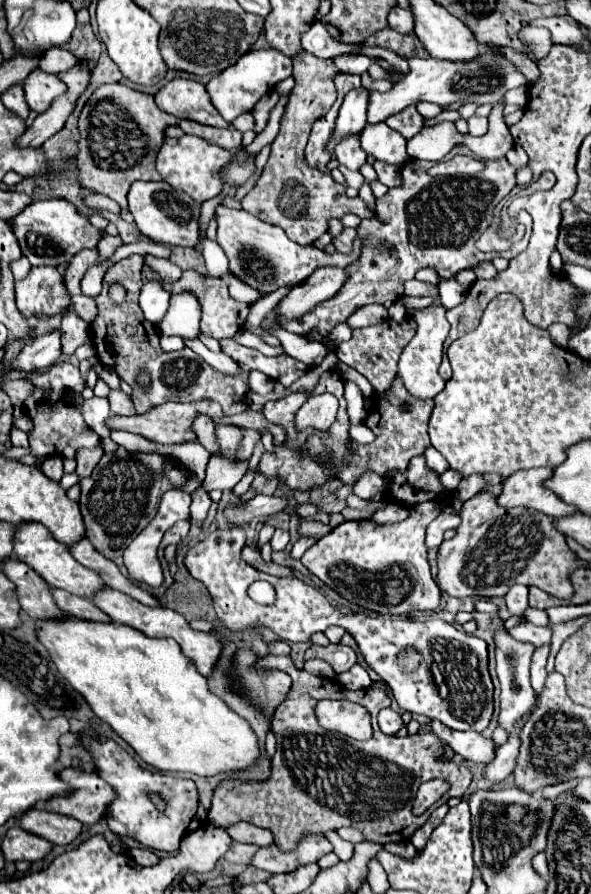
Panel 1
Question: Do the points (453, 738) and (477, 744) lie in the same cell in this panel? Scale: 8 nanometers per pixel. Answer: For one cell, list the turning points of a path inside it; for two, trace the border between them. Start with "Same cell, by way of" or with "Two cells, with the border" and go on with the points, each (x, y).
Same cell, by way of (465, 740)

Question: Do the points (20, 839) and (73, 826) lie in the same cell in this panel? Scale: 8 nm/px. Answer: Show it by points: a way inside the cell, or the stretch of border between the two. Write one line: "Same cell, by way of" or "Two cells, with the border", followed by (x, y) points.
Two cells, with the border (17, 825), (30, 832), (30, 834), (35, 834), (40, 836), (40, 838), (44, 838), (44, 840), (48, 840), (53, 845)

